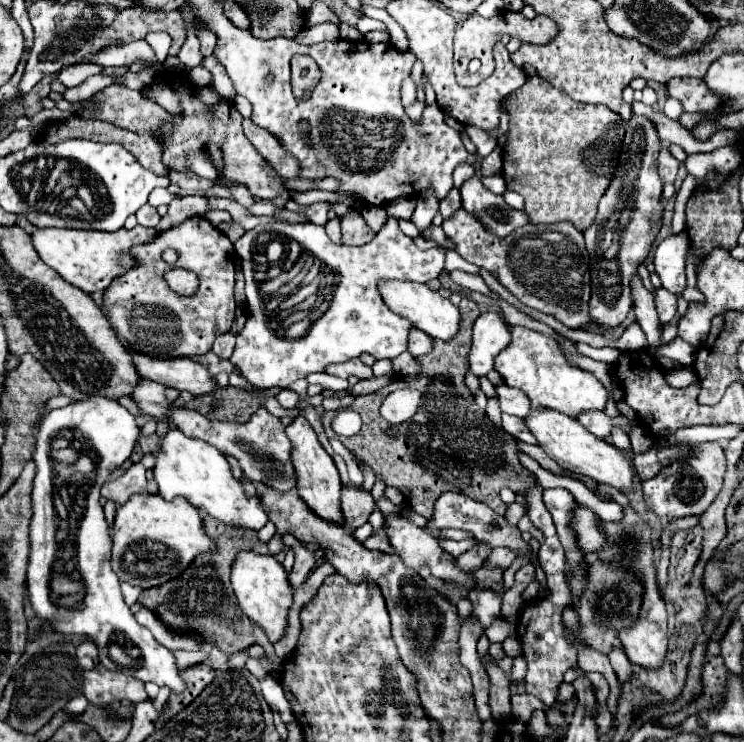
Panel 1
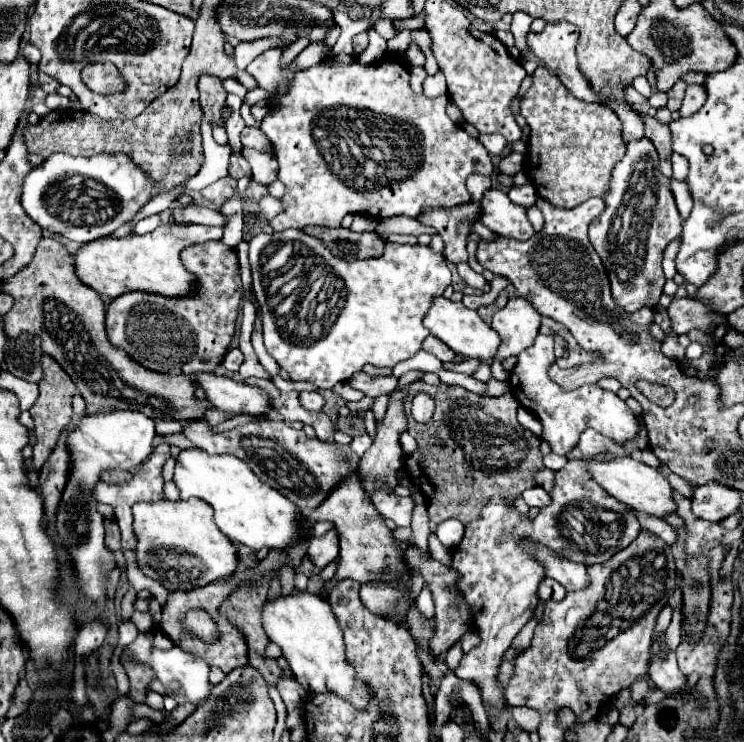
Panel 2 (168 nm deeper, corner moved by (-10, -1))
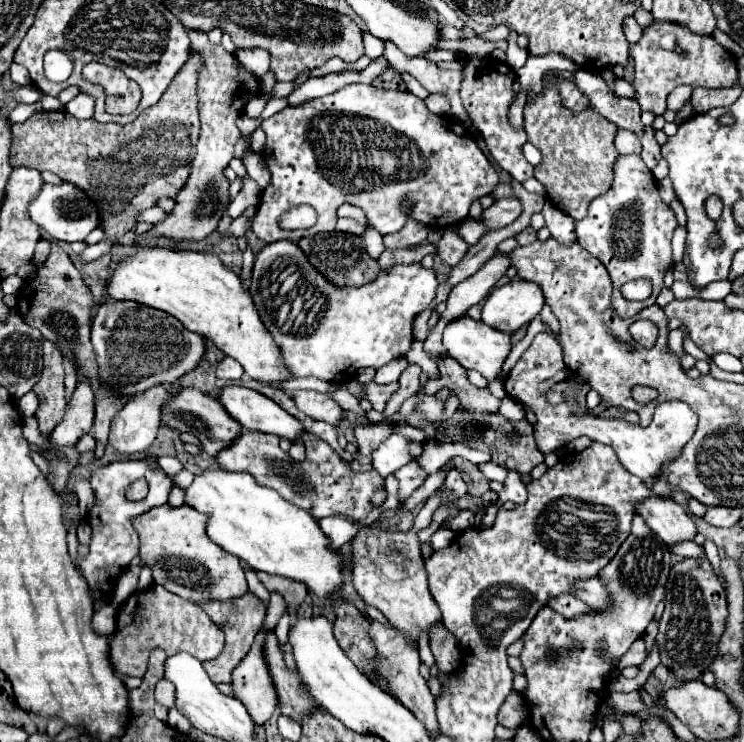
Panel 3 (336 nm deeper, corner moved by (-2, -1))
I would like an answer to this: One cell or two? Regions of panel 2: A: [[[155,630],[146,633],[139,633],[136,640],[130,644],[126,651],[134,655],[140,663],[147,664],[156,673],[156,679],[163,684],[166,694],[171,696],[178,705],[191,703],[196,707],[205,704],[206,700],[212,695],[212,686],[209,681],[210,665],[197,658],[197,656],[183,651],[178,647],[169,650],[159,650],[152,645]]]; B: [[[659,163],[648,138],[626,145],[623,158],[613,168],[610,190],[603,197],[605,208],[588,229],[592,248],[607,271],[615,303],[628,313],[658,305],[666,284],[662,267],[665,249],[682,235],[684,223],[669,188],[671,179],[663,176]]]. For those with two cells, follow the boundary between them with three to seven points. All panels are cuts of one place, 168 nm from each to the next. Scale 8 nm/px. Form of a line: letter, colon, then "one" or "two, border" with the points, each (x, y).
A: one
B: one

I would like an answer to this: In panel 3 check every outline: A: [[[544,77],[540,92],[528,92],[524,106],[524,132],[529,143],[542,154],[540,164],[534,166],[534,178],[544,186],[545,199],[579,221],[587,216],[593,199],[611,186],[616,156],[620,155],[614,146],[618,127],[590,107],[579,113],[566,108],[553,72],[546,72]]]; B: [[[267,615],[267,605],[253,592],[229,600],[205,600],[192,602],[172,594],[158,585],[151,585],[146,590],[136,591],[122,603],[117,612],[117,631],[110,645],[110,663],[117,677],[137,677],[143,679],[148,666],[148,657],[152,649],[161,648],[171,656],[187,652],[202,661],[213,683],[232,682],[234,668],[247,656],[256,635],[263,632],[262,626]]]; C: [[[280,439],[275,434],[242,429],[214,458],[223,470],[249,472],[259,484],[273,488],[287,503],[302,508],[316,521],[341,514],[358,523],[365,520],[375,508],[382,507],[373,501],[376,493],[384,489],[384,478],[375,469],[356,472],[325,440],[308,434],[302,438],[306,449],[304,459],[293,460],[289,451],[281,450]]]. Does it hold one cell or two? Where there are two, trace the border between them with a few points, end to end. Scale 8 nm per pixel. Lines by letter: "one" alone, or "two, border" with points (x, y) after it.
A: one
B: two, border (198, 603), (223, 633), (223, 646), (218, 654), (211, 659), (202, 661)
C: one

